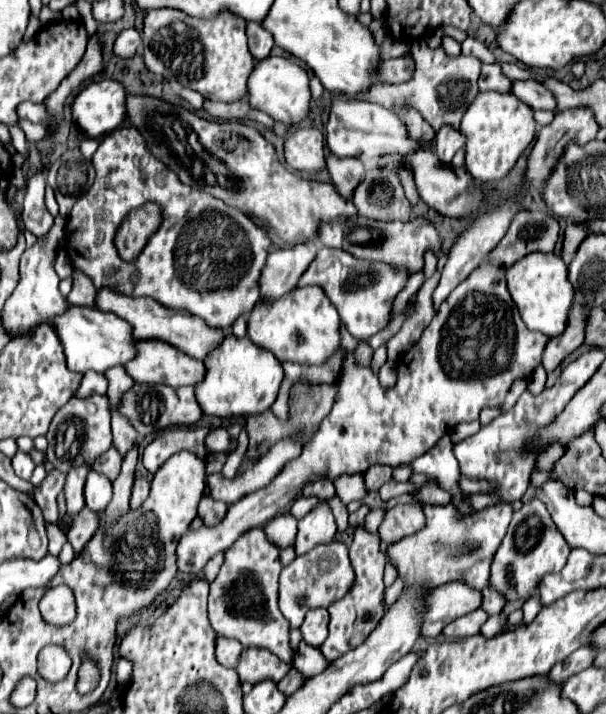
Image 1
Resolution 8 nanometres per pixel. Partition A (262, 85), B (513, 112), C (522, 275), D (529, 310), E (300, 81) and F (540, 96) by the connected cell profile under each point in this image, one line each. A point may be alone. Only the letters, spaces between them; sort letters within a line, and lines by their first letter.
A E
B
C D
F

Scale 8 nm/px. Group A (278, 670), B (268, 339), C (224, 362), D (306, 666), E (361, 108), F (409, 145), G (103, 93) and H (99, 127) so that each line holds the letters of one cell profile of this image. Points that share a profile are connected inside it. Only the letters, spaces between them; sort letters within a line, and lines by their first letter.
A
B
C
D
E F
G H

